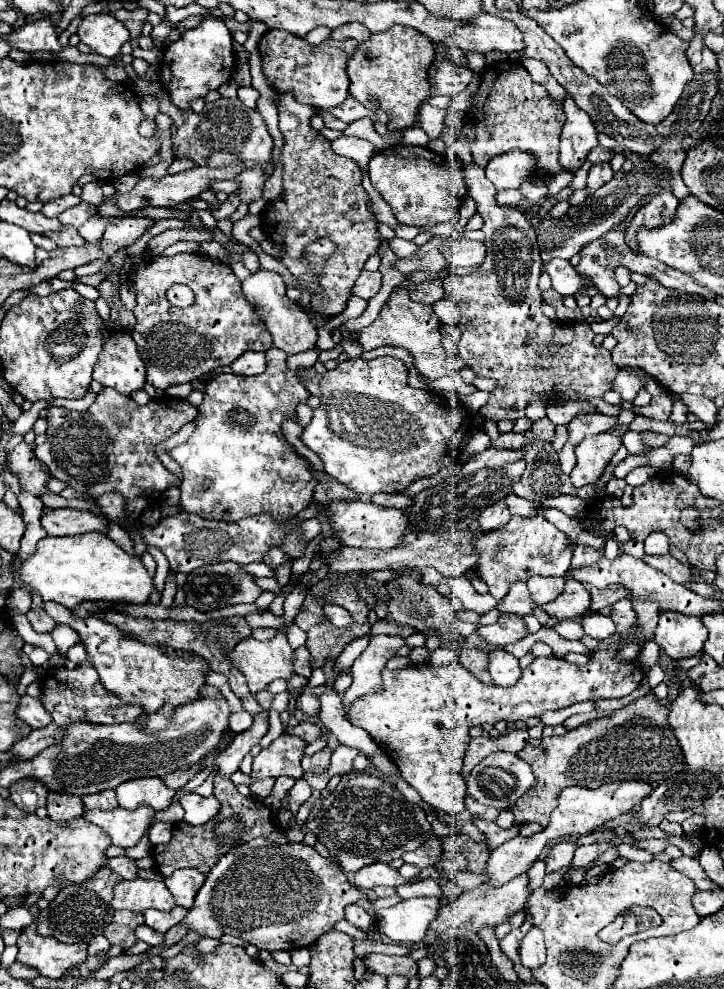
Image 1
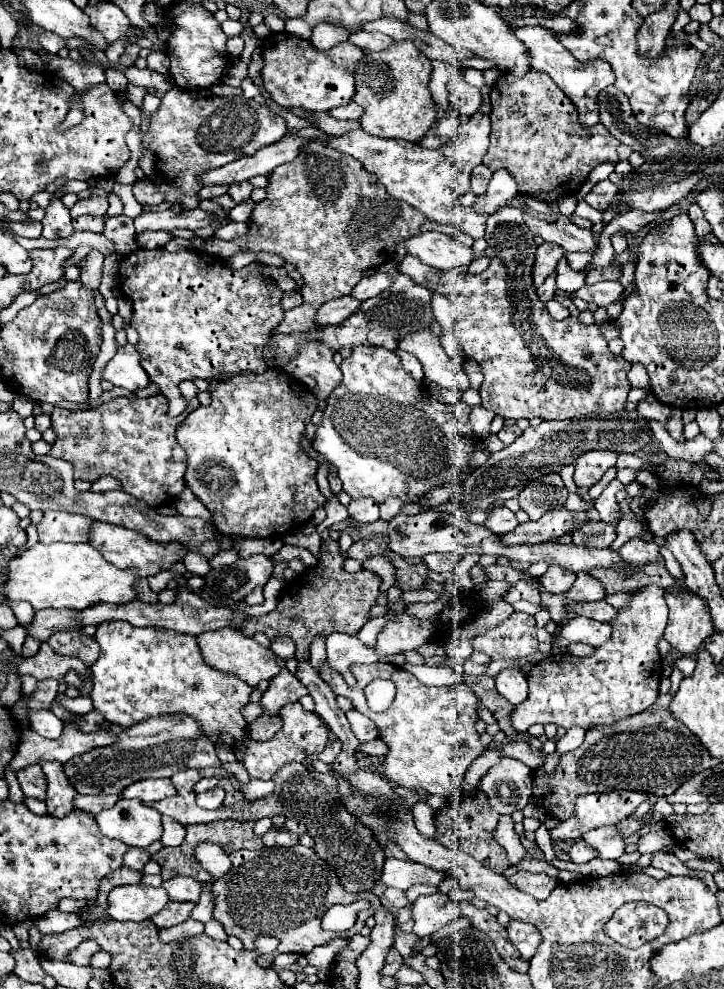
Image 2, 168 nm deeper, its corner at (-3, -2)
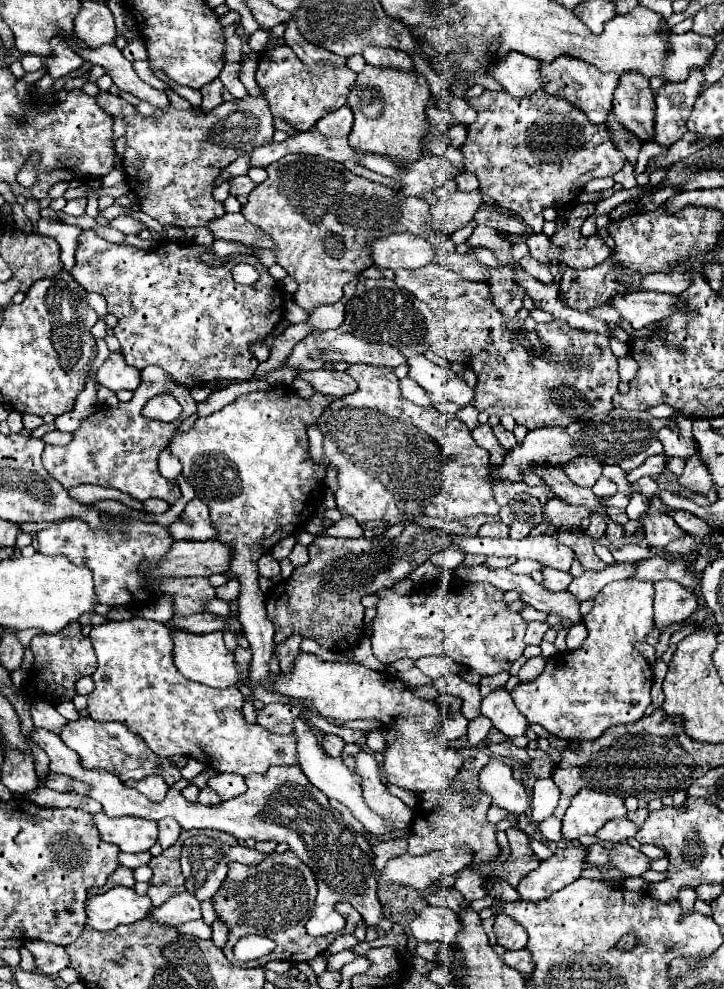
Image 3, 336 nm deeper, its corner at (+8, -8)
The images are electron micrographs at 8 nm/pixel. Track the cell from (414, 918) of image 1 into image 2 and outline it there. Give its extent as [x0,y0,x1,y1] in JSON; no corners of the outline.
[413,893,461,937]

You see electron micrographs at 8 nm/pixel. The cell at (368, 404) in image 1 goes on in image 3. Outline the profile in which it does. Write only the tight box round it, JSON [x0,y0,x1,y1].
[318,363,500,525]

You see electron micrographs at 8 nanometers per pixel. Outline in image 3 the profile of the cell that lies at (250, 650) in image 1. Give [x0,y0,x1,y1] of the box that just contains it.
[172,629,242,689]

